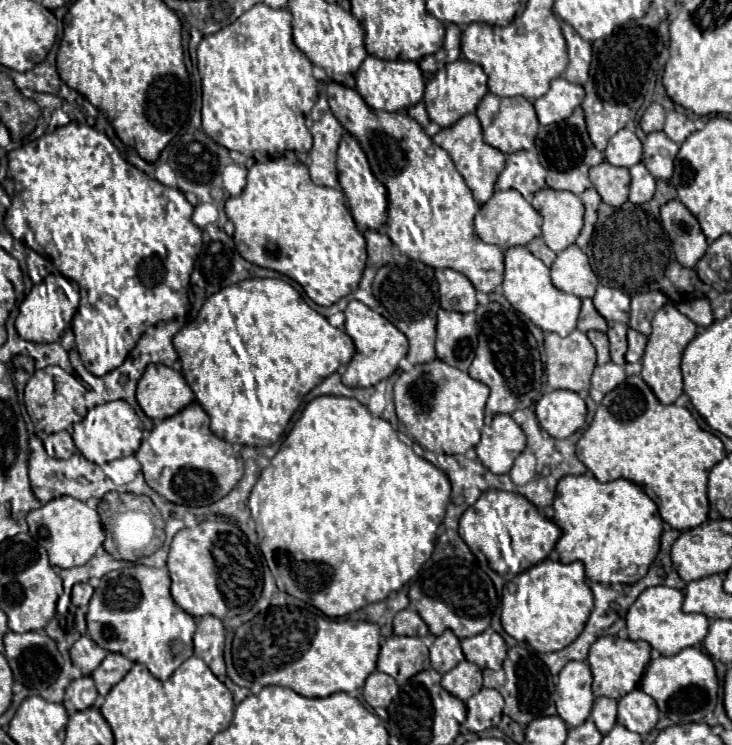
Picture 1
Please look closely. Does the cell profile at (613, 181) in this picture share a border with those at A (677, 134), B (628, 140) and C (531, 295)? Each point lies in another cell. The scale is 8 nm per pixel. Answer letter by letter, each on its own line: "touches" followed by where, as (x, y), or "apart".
A: apart
B: touches (616, 165)
C: apart

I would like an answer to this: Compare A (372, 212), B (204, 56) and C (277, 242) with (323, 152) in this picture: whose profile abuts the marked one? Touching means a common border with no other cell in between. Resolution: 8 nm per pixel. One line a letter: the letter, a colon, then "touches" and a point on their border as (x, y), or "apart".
A: touches (336, 159)
B: touches (307, 126)
C: touches (313, 181)

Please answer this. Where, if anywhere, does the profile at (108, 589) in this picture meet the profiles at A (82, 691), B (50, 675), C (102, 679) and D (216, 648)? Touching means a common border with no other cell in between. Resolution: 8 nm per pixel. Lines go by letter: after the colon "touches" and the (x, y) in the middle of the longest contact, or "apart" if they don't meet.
A: apart
B: apart
C: touches (122, 655)
D: touches (193, 636)

